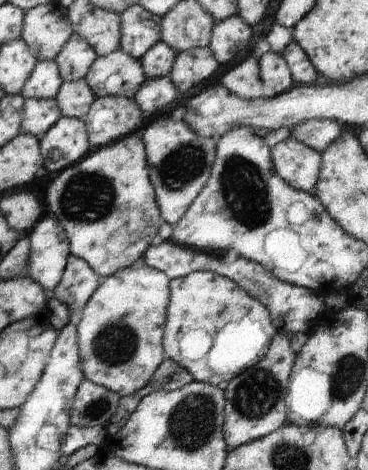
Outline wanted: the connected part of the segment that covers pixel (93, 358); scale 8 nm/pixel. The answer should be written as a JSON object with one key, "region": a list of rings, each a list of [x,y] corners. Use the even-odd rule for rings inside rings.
{"region":[[[145,264],[139,269],[120,269],[117,273],[106,277],[104,283],[99,285],[75,321],[79,337],[81,371],[87,380],[118,393],[120,397],[133,396],[149,383],[153,373],[165,359],[162,339],[165,333],[166,309],[170,298],[169,283],[171,279],[165,273]],[[134,366],[143,369],[143,373],[136,378],[129,374]]]}

